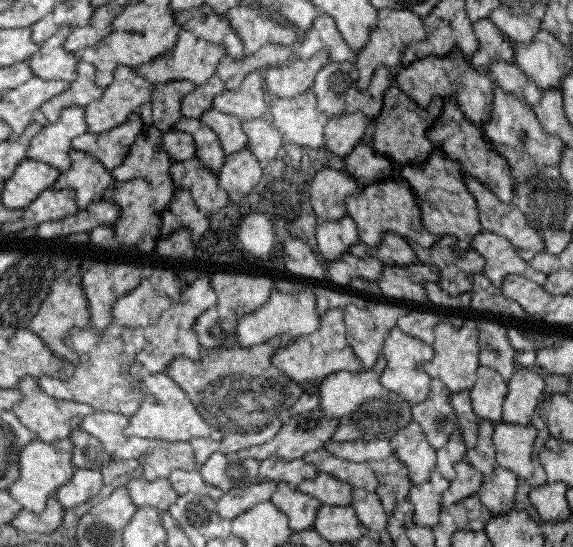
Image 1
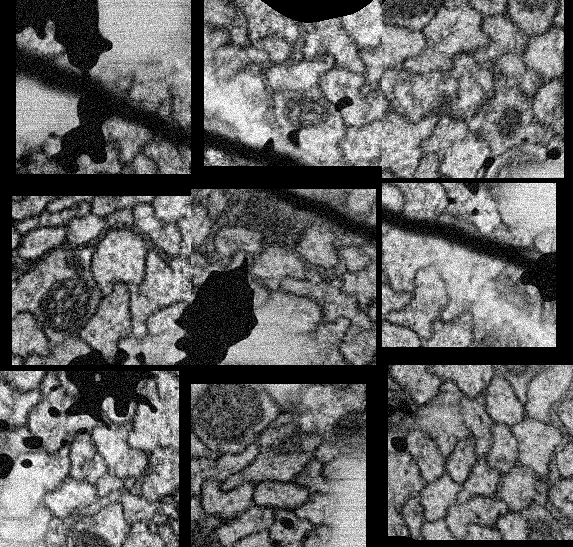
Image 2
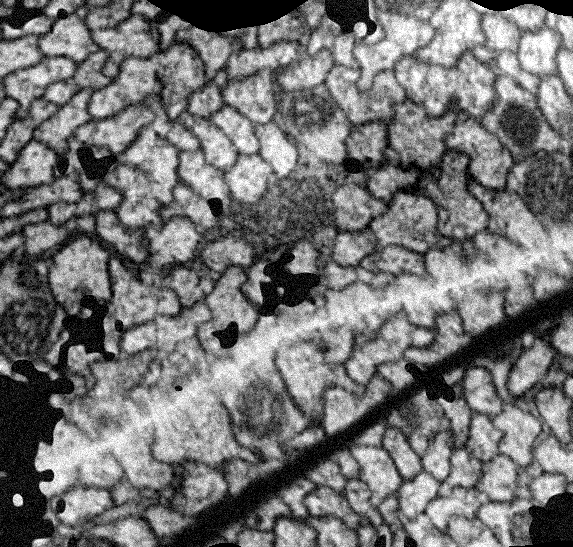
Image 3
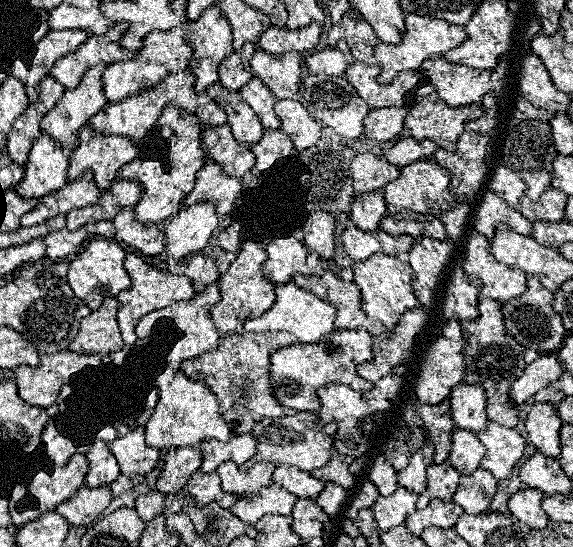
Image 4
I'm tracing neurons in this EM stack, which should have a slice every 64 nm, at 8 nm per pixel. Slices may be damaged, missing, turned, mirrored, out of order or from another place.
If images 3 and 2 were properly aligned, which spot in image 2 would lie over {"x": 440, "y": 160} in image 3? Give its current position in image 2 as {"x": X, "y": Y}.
{"x": 416, "y": 161}

